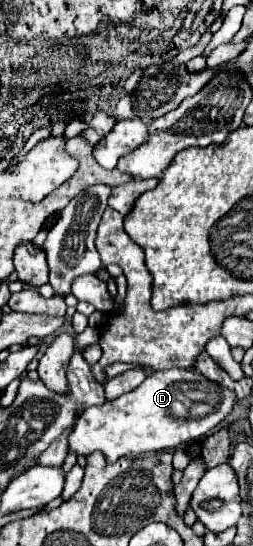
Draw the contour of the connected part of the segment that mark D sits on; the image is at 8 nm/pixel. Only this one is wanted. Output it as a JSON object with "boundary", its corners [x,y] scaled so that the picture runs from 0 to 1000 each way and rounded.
{"boundary":[[[664,676],[664,679],[609,679],[593,683],[553,709],[474,723],[466,731],[419,734],[395,745],[348,745],[292,775],[285,793],[269,797],[269,830],[300,837],[348,837],[372,826],[403,826],[427,848],[451,848],[474,837],[545,837],[569,830],[617,830],[656,822],[696,822],[759,804],[798,804],[830,797],[885,764],[917,753],[933,723],[846,698],[822,698],[806,687],[743,676]]]}

